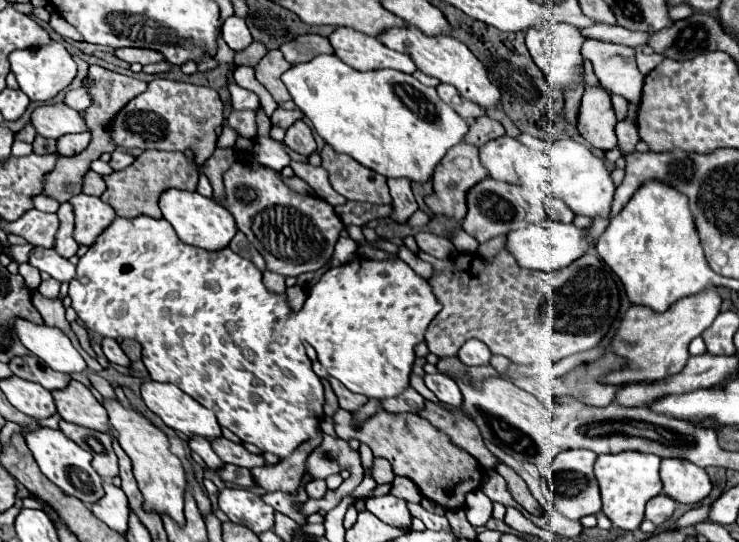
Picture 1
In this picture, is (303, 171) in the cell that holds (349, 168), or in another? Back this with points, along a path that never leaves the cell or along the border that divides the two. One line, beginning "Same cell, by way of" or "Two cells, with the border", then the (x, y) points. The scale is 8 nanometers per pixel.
Two cells, with the border (322, 166), (328, 173), (331, 187), (348, 200)

